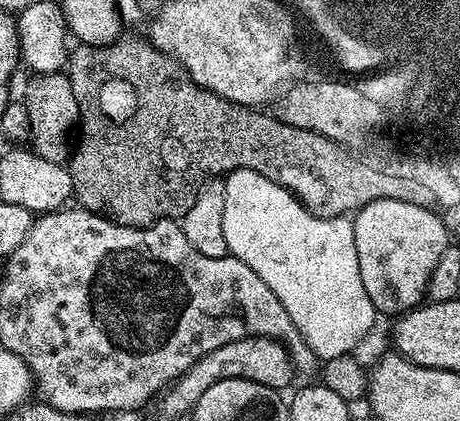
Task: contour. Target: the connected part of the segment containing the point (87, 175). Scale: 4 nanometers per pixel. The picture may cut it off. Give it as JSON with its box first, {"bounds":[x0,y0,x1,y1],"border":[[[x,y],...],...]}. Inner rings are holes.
{"bounds":[66,36,427,228],"border":[[[121,36],[108,46],[73,45],[67,55],[66,73],[74,88],[74,96],[78,100],[78,108],[80,109],[78,141],[70,155],[70,161],[67,163],[68,171],[72,177],[73,195],[75,201],[80,201],[77,203],[83,209],[89,210],[92,214],[98,214],[100,217],[116,223],[117,226],[143,228],[153,226],[155,222],[180,220],[194,204],[196,194],[199,193],[208,179],[219,179],[221,176],[231,173],[232,170],[248,169],[250,166],[254,167],[255,171],[263,170],[264,174],[272,175],[272,178],[280,179],[280,182],[287,182],[290,186],[296,187],[296,190],[300,190],[300,194],[304,194],[308,203],[313,204],[314,208],[321,209],[322,212],[346,210],[349,207],[359,206],[360,202],[367,202],[369,199],[374,201],[385,198],[386,200],[427,203],[427,192],[421,187],[417,177],[407,177],[402,180],[384,174],[372,173],[369,168],[362,167],[346,150],[338,150],[336,146],[332,146],[331,142],[319,138],[318,132],[292,127],[288,123],[281,122],[271,113],[270,115],[264,114],[268,112],[263,109],[239,106],[236,102],[218,96],[213,90],[202,88],[169,54],[163,54],[157,46],[148,41],[147,37],[127,38],[127,36]]]}

